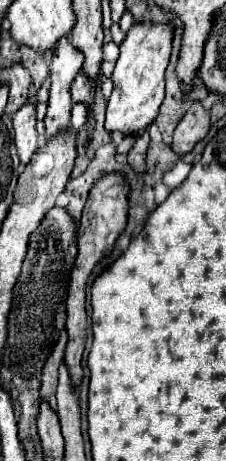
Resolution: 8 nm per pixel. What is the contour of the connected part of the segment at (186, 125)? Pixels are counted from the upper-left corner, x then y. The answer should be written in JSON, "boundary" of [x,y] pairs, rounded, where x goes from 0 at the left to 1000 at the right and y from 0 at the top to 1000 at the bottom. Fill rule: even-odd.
{"boundary":[[[850,223],[850,232],[823,241],[823,249],[770,280],[761,323],[796,336],[850,328],[850,319],[912,297],[920,280],[929,280],[929,241],[885,232],[885,223]]]}

